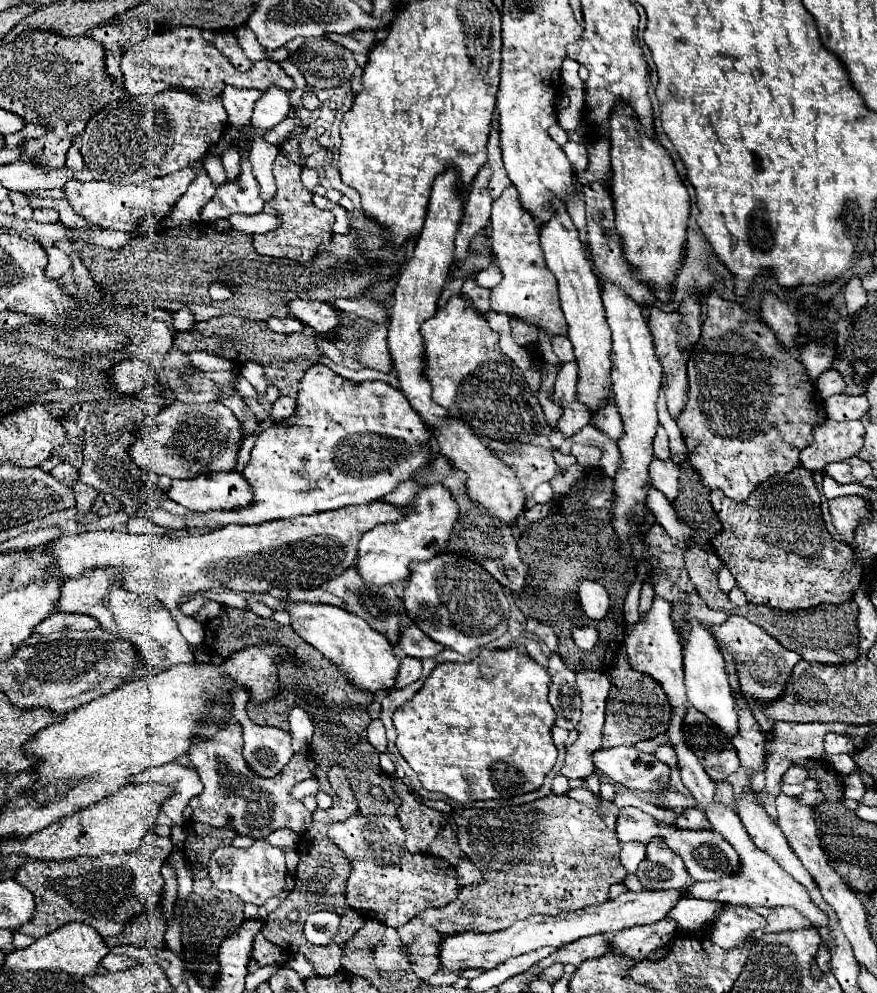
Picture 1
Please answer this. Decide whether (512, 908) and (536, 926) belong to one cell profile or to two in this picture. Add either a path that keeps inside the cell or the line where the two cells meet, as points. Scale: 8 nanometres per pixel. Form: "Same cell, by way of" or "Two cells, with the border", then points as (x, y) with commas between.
Two cells, with the border (464, 933), (495, 933), (509, 929), (514, 923), (537, 914), (558, 916), (560, 913), (574, 912), (587, 907)

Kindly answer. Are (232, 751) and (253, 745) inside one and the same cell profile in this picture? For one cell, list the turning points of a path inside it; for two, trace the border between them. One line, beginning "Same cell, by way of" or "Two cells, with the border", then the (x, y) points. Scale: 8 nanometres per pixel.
Two cells, with the border (230, 715), (235, 717), (243, 727), (244, 759), (250, 766), (250, 769), (253, 769), (260, 777), (276, 777), (295, 754)

